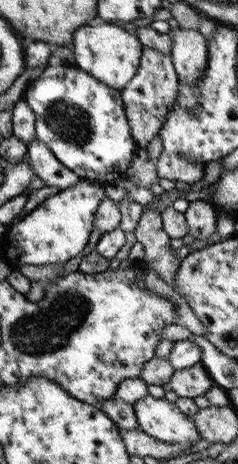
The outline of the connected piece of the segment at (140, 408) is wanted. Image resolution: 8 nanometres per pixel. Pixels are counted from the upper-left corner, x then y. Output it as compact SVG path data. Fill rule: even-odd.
M146 395L131 405L137 428L156 440L190 447L201 439L192 417L182 414L173 402Z

